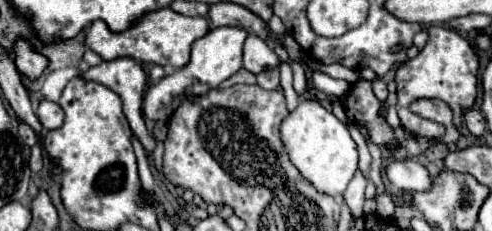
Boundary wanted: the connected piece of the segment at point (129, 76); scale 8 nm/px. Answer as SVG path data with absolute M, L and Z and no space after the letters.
M121 57L121 59L113 59L113 61L103 61L101 65L97 67L89 67L87 71L81 73L81 79L87 79L87 81L95 81L95 83L101 83L105 87L111 87L123 101L123 113L133 129L133 135L141 141L145 153L147 153L147 159L151 159L151 153L155 149L155 139L153 135L147 131L145 127L145 121L143 121L143 113L141 113L141 101L143 101L143 89L145 89L145 83L147 83L147 75L143 73L141 69L141 63L131 59L131 57Z

